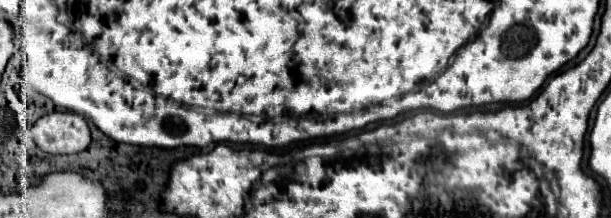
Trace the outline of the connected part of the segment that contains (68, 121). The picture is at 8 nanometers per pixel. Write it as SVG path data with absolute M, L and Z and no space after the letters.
M52 112L32 126L34 142L48 154L78 154L90 144L90 130L84 116L74 112Z

